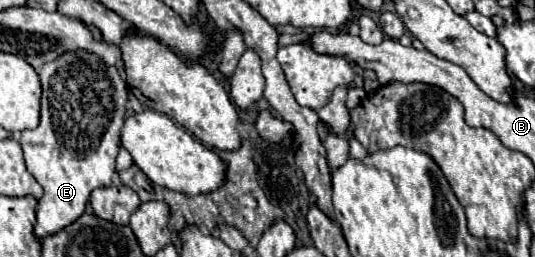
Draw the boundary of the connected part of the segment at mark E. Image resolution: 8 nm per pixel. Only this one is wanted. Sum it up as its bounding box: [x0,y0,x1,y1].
[19,51,127,241]

